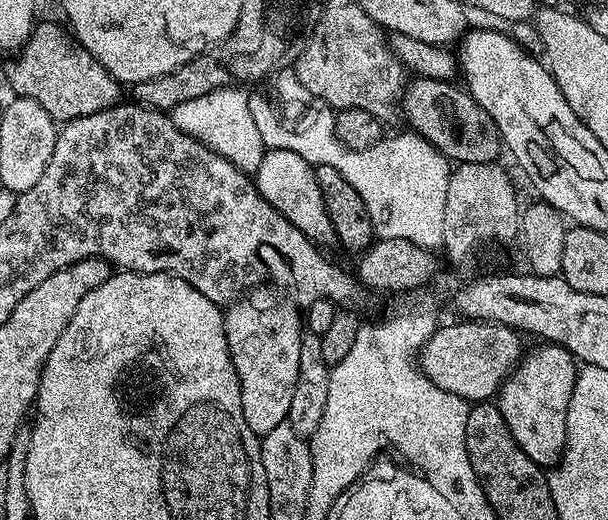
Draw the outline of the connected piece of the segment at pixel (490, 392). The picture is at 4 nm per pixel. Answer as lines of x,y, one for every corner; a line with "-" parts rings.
454,322
458,323
439,326
423,345
420,352
422,372
434,385
440,385
440,389
448,393
456,393
456,397
471,405
493,400
502,390
502,382
522,359
523,336
499,323

